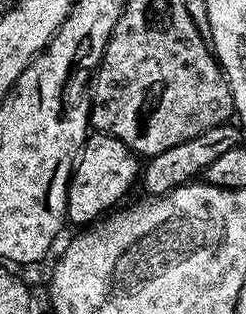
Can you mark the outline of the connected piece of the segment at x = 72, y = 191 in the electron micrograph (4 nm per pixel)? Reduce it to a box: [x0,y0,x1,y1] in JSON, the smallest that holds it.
[67,132,141,226]

